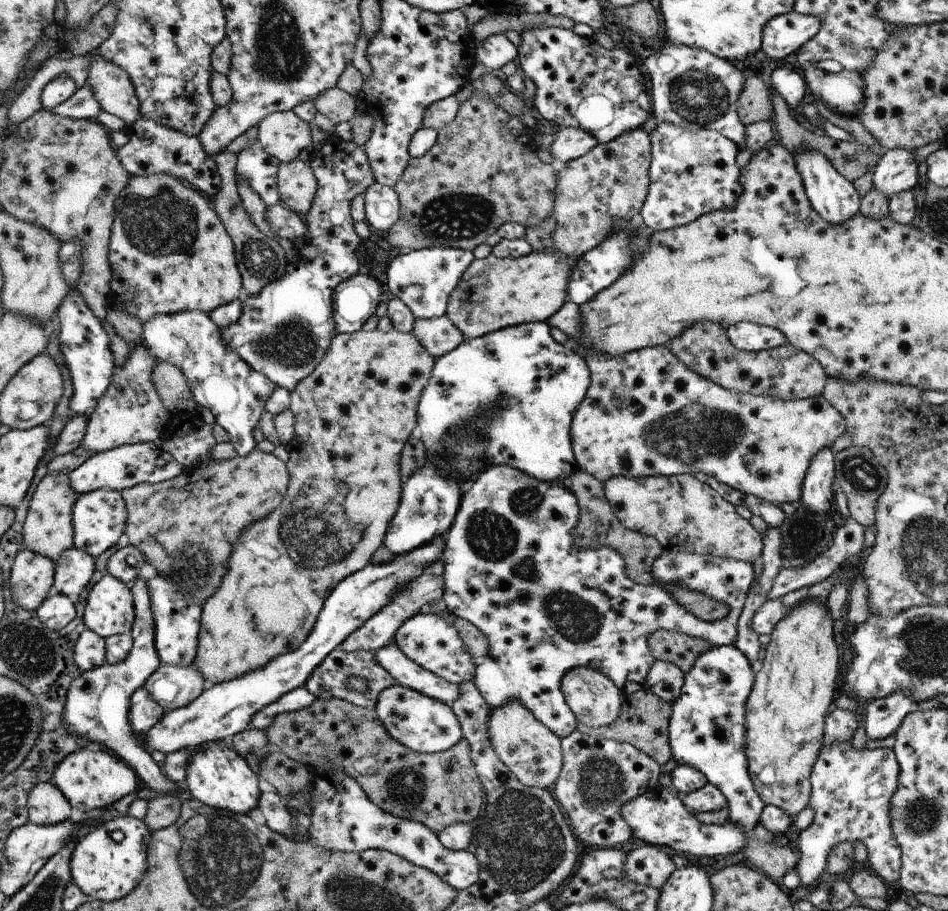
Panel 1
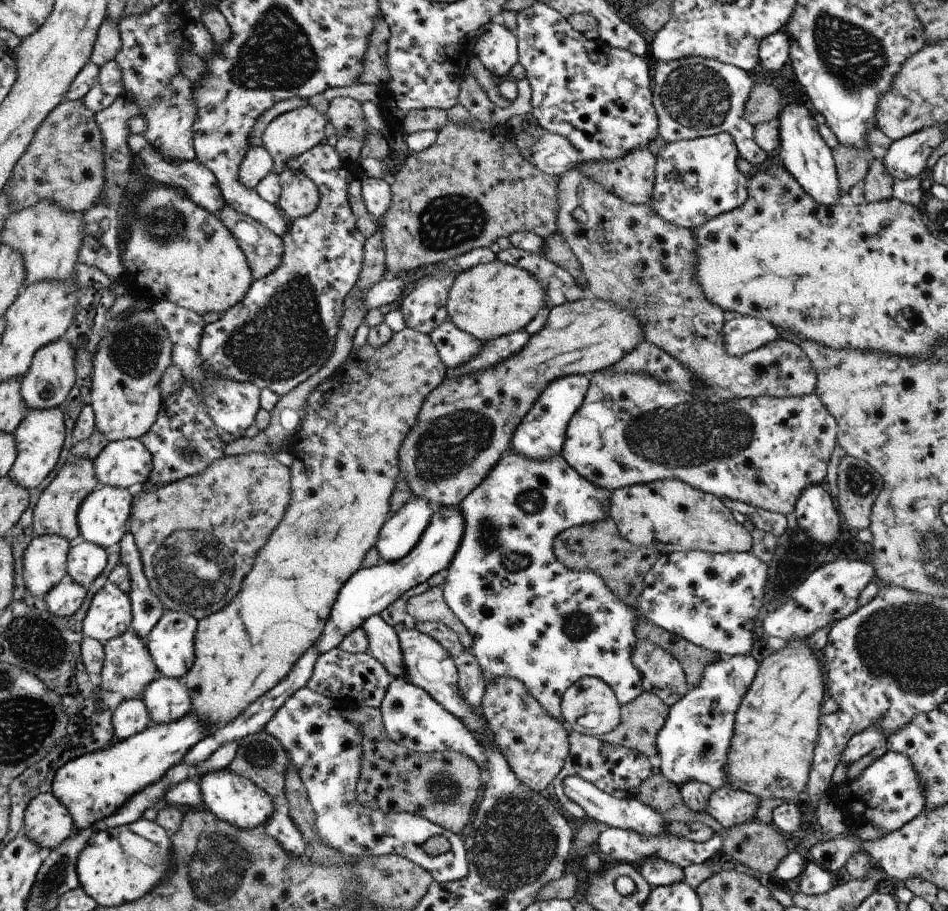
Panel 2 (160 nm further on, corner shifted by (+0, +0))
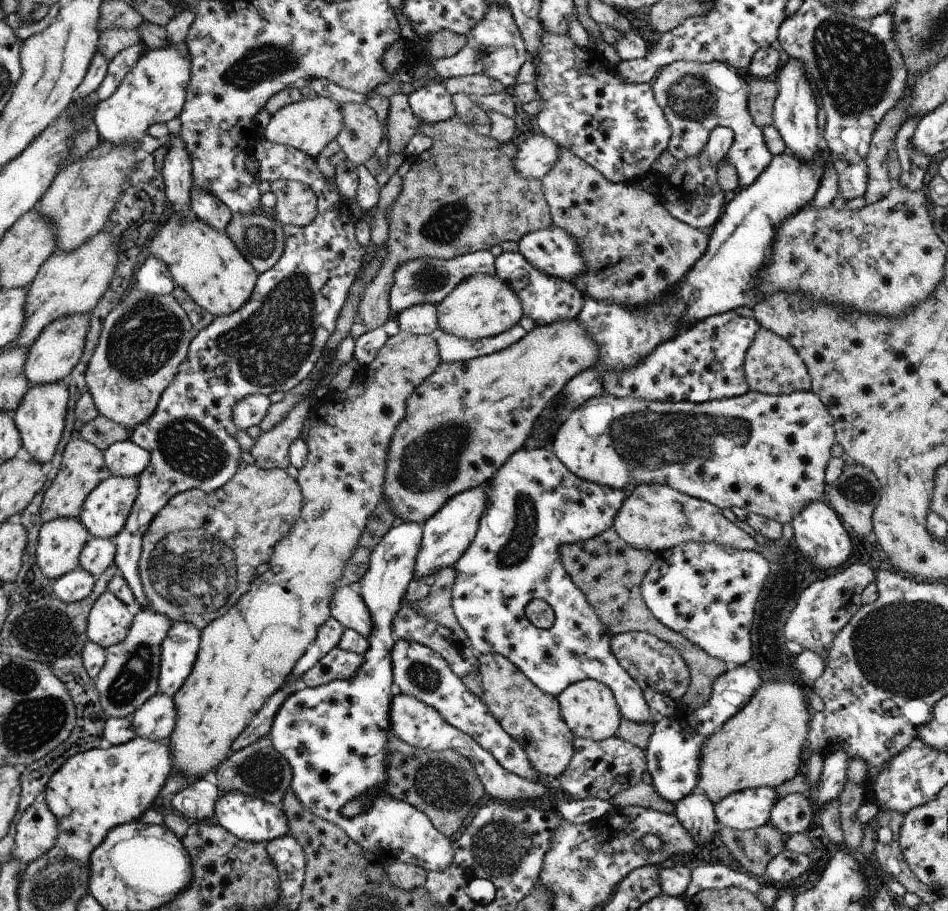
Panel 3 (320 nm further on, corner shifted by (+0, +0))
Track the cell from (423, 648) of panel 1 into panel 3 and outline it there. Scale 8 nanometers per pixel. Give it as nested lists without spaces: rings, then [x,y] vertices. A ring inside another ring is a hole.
[[[400,638],[393,646],[392,661],[393,684],[396,692],[417,698],[424,704],[437,709],[447,722],[473,737],[483,749],[493,753],[501,763],[502,768],[505,768],[508,772],[528,780],[538,780],[539,772],[531,763],[526,750],[506,732],[505,728],[501,727],[489,708],[484,706],[478,698],[475,700],[475,706],[473,707],[464,702],[462,696],[464,696],[467,688],[457,673],[450,669],[440,653],[434,652],[431,648],[416,641],[407,642]]]

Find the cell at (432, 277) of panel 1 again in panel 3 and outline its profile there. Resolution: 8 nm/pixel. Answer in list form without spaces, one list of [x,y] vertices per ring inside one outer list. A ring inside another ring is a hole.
[[[414,305],[398,314],[399,330],[413,335],[432,335],[439,328],[436,305]]]

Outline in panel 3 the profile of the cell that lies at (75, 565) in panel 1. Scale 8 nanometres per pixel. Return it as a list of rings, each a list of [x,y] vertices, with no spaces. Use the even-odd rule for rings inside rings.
[[[94,537],[81,552],[79,566],[98,578],[116,558],[117,545],[111,539]]]

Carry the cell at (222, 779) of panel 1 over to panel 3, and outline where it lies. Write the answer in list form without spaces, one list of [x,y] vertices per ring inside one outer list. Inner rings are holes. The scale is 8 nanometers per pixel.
[[[240,791],[222,792],[215,806],[215,814],[216,820],[228,832],[251,843],[268,844],[274,839],[290,834],[290,824],[283,808]]]

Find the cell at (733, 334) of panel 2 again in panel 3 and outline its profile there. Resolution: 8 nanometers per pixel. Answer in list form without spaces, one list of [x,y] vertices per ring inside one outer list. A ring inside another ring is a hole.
[[[735,311],[709,316],[684,330],[680,330],[674,339],[658,345],[648,356],[645,356],[641,363],[629,368],[628,371],[605,373],[603,375],[605,394],[620,399],[635,397],[643,401],[668,401],[669,403],[684,401],[706,403],[746,394],[750,388],[745,379],[743,362],[745,361],[745,354],[759,328],[759,323],[755,318],[739,316]]]

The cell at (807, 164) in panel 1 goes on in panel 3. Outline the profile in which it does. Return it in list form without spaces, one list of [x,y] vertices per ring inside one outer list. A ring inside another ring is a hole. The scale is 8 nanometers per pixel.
[[[790,57],[778,74],[779,91],[773,106],[773,125],[784,139],[788,151],[799,159],[812,160],[820,149],[818,148],[818,124],[816,114],[819,110],[816,98],[807,79],[807,72],[803,60]]]

